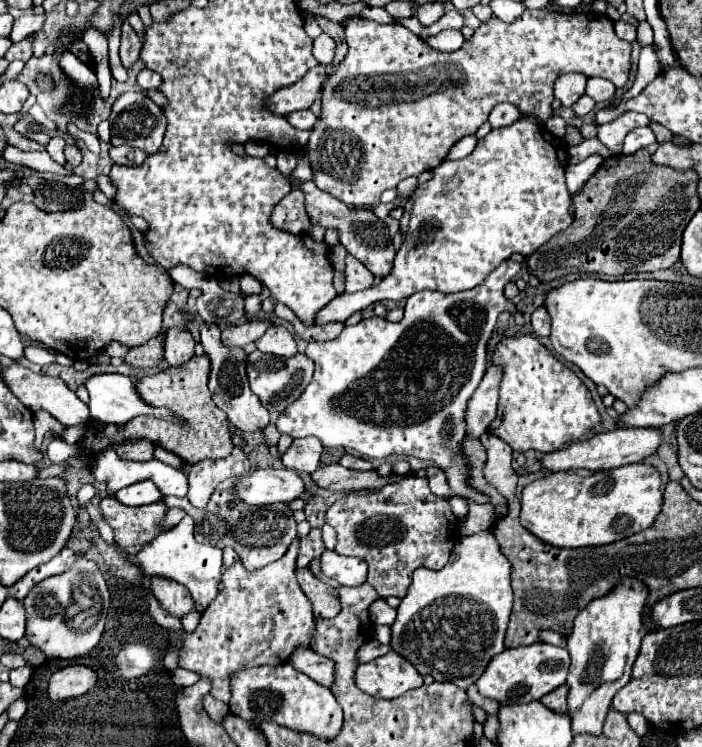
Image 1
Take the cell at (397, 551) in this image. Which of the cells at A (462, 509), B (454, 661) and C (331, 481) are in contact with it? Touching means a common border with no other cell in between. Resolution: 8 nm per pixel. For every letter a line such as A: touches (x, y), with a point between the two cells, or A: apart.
A: touches (451, 510)
B: touches (429, 568)
C: touches (379, 488)

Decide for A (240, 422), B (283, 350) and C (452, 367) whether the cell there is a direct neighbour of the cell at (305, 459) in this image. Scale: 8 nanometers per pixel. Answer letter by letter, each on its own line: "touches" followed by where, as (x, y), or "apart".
A: apart
B: apart
C: touches (314, 438)

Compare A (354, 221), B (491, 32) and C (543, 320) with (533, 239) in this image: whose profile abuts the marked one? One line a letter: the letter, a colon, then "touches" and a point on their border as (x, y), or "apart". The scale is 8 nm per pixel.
A: touches (391, 266)
B: touches (439, 164)
C: apart

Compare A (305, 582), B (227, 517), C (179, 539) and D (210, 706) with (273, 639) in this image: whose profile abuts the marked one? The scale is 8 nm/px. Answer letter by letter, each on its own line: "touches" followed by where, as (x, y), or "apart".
A: touches (304, 593)
B: touches (268, 563)
C: touches (211, 603)
D: touches (217, 698)

